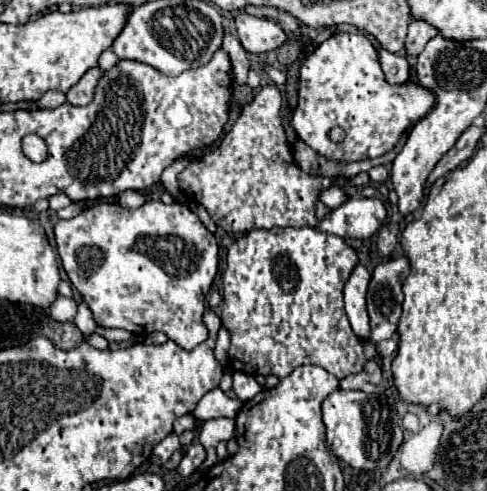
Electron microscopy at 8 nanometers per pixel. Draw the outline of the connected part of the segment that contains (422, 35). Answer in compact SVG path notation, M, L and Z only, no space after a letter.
M412 21L408 27L408 35L406 35L406 53L410 57L418 57L422 53L424 45L436 35L438 35L438 31L432 25L428 25L426 21Z

